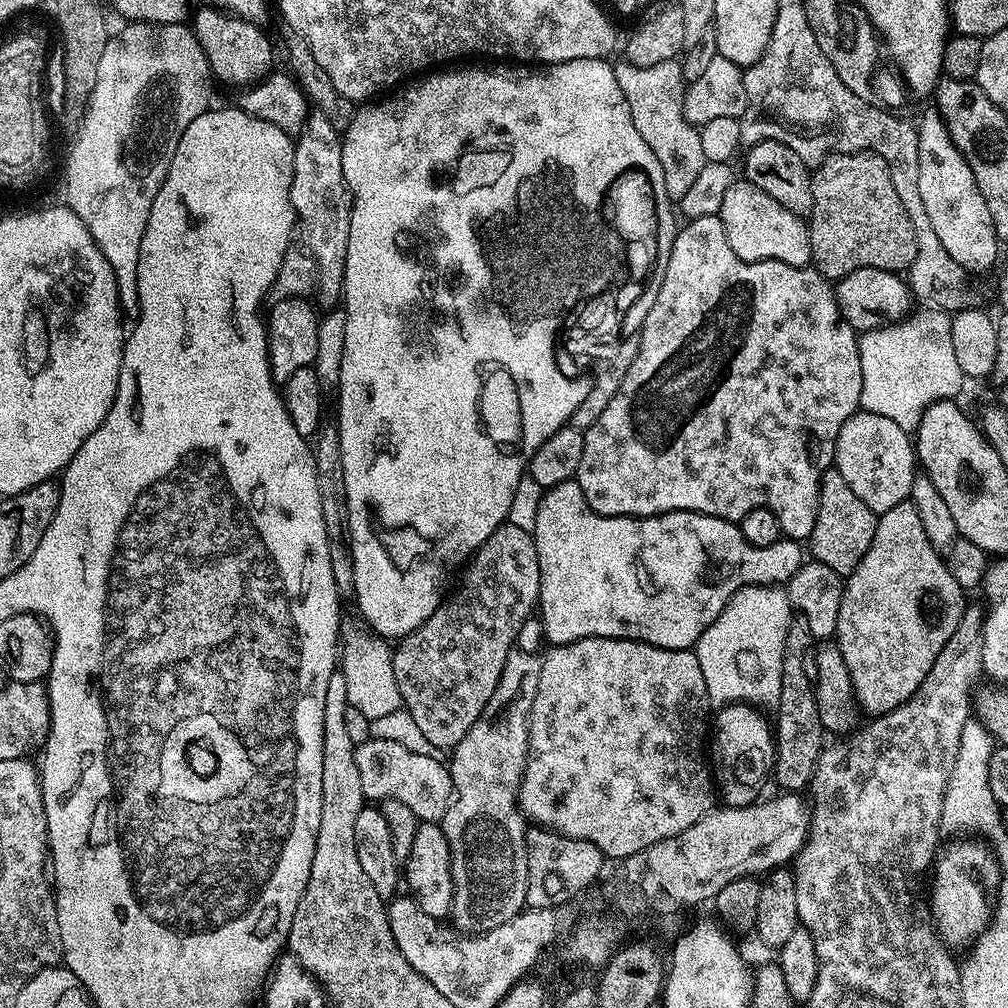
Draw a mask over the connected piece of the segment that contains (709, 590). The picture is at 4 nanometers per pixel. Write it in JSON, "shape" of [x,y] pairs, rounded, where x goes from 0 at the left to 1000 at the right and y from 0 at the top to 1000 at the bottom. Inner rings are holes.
{"shape":[[[570,475],[558,478],[554,484],[543,485],[539,489],[536,501],[532,504],[532,521],[527,521],[526,527],[532,533],[532,545],[534,546],[534,562],[536,563],[536,597],[534,600],[534,612],[540,622],[540,631],[545,640],[568,639],[577,633],[613,633],[614,635],[632,635],[641,637],[645,641],[664,643],[665,645],[686,644],[692,637],[692,633],[716,609],[720,597],[732,585],[736,585],[741,579],[773,579],[781,580],[782,575],[800,558],[800,548],[796,545],[795,537],[776,534],[768,538],[768,542],[744,542],[740,534],[736,534],[736,526],[733,519],[716,514],[708,514],[691,508],[659,508],[655,512],[598,512],[588,508],[587,504],[580,500],[577,486],[571,483]]]}

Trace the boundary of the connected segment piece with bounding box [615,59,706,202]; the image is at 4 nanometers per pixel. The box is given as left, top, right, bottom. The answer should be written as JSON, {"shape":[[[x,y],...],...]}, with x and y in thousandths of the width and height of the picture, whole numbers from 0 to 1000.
{"shape":[[[675,60],[653,62],[649,65],[629,65],[622,62],[610,64],[611,80],[617,85],[617,93],[621,97],[621,105],[625,105],[625,117],[629,121],[633,133],[637,133],[637,141],[649,149],[649,157],[653,157],[653,165],[657,165],[657,186],[666,194],[668,199],[675,199],[681,188],[685,188],[692,173],[700,162],[696,153],[696,137],[691,124],[687,123],[679,116],[679,89],[681,80]]]}

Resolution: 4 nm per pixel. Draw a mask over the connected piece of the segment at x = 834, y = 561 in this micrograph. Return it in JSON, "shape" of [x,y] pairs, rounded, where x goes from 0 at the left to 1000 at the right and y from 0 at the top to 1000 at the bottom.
{"shape":[[[828,462],[818,464],[813,472],[813,489],[812,490],[812,514],[808,518],[808,526],[804,533],[806,540],[805,551],[812,558],[823,562],[823,565],[830,567],[835,573],[840,573],[855,558],[863,538],[867,538],[870,509],[855,498],[855,494],[847,491],[839,474],[831,470]]]}

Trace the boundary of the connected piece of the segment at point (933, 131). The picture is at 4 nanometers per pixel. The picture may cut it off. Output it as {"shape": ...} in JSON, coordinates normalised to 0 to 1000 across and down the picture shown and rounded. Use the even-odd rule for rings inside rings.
{"shape":[[[922,109],[908,124],[911,137],[911,188],[915,191],[915,204],[919,204],[919,213],[923,215],[923,224],[931,232],[931,240],[938,244],[938,252],[955,264],[957,269],[976,268],[988,258],[994,246],[988,236],[986,220],[982,208],[978,208],[978,196],[966,181],[966,169],[958,157],[946,145],[944,134],[933,112]]]}

